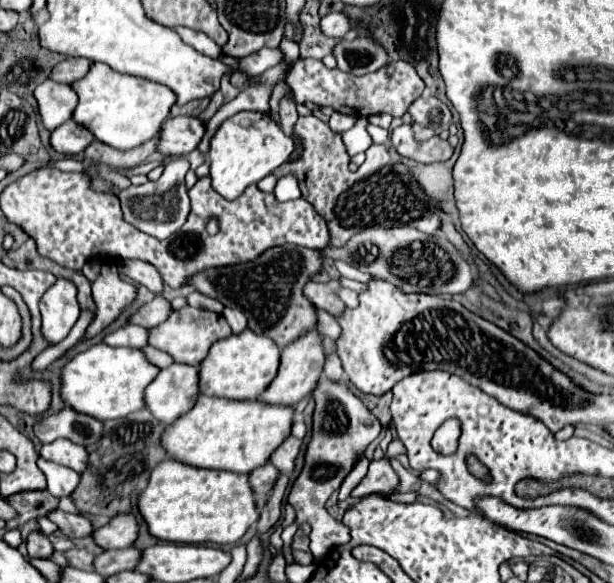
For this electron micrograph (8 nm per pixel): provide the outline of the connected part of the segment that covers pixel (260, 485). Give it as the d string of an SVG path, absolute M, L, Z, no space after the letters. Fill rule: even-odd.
M265 463L265 467L257 467L257 471L249 473L249 485L253 489L255 495L267 495L277 479L279 471L271 465L271 463Z

